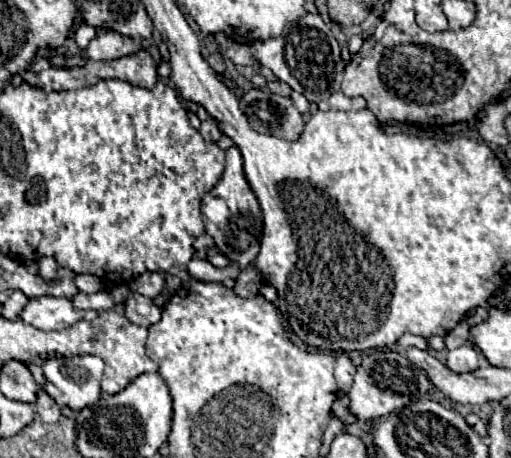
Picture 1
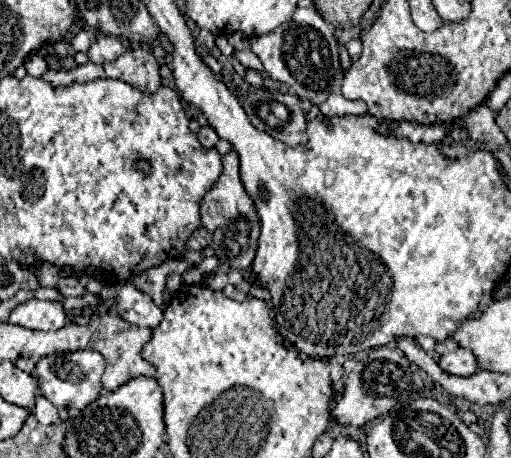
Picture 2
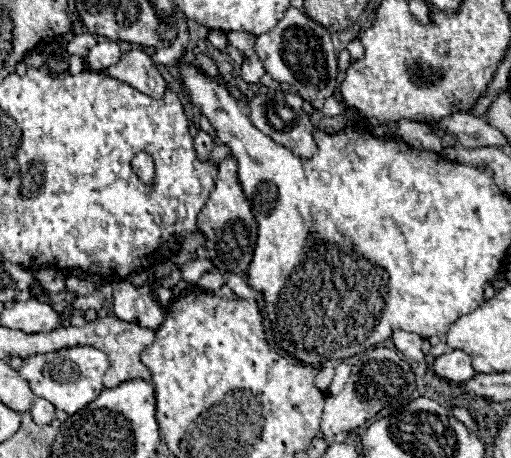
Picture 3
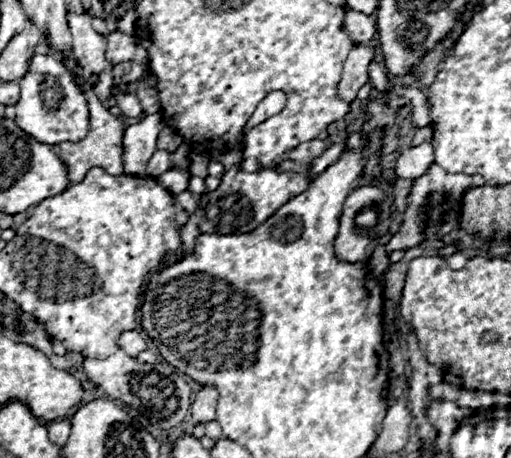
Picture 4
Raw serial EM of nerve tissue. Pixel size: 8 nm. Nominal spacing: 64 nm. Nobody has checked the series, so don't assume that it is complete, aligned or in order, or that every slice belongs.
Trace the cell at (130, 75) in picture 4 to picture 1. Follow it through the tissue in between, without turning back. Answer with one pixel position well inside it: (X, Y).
(48, 268)

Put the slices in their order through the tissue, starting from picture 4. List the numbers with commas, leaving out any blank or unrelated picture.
4, 3, 2, 1

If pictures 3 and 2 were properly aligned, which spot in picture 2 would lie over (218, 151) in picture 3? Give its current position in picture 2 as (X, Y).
(218, 151)

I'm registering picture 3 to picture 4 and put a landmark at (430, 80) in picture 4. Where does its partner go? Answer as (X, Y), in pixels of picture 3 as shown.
(179, 13)

